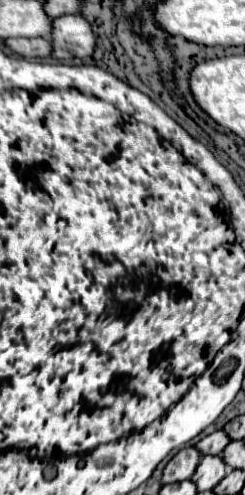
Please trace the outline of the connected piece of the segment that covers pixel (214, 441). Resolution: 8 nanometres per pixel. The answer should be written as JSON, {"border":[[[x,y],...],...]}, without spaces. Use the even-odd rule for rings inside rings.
{"border":[[[217,430],[205,438],[201,438],[197,444],[195,444],[195,450],[201,454],[201,456],[207,456],[207,454],[221,454],[223,446],[229,444],[229,438],[225,438],[223,430]]]}

